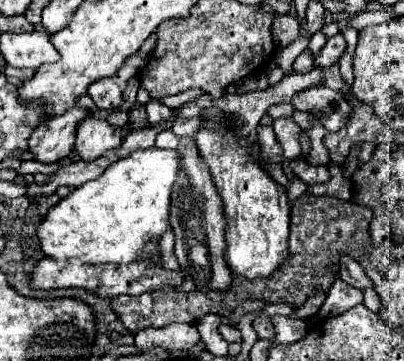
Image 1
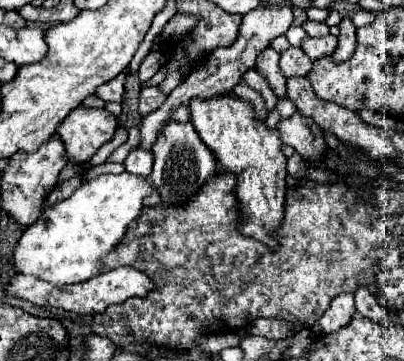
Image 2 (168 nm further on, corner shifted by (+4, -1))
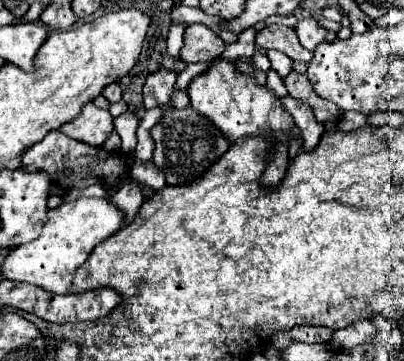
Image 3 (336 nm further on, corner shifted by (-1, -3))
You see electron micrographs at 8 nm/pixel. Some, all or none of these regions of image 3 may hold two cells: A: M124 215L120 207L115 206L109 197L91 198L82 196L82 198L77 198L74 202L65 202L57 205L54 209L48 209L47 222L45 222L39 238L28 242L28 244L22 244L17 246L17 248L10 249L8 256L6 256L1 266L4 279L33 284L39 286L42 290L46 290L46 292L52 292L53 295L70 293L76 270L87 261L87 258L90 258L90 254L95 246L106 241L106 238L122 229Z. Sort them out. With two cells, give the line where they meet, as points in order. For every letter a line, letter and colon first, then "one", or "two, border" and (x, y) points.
A: one

